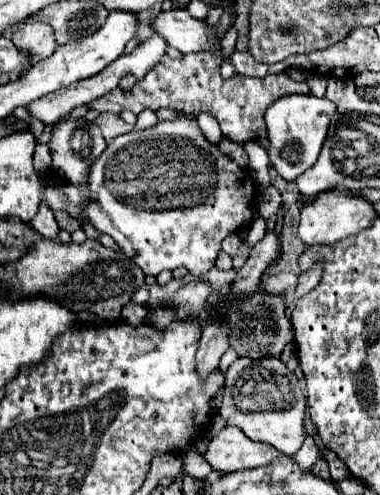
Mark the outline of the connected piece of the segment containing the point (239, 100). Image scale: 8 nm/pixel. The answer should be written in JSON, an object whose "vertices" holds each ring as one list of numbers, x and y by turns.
{"vertices":[[209,52,200,54,186,54,180,60,164,58,144,80,138,80,132,90,120,90,114,88,112,92,92,100,88,106,96,112,114,112,120,114,122,110,130,110,134,114,150,108,172,108,182,110,188,114,200,114,208,112,212,114,224,136,232,138,234,142,248,142,248,140,260,140,266,136,266,124,264,124,264,112,268,106,288,94,308,94,306,82,296,82,286,74,272,74,264,78,246,78,240,74,234,74,230,80,222,80,220,67,222,58]]}

